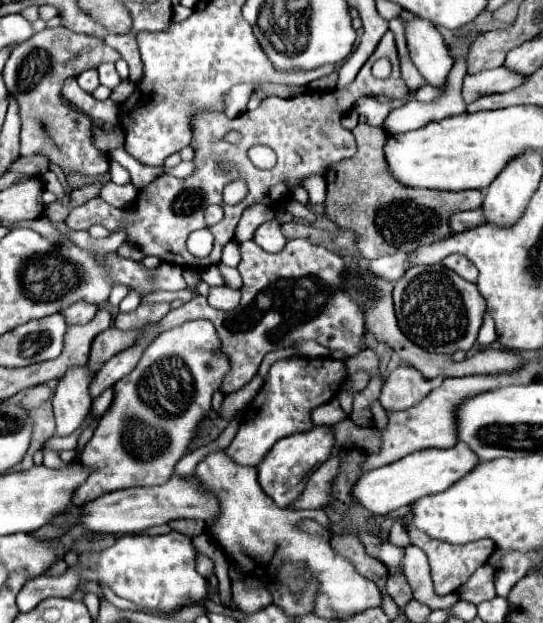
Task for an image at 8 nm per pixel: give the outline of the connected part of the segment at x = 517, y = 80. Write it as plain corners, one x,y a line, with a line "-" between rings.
497,67
497,69
477,73
477,75
467,75
465,83
463,83
463,99
465,99
465,103
471,103
481,95
511,91
511,89
523,85
525,81
527,81
525,75
513,73
507,67

